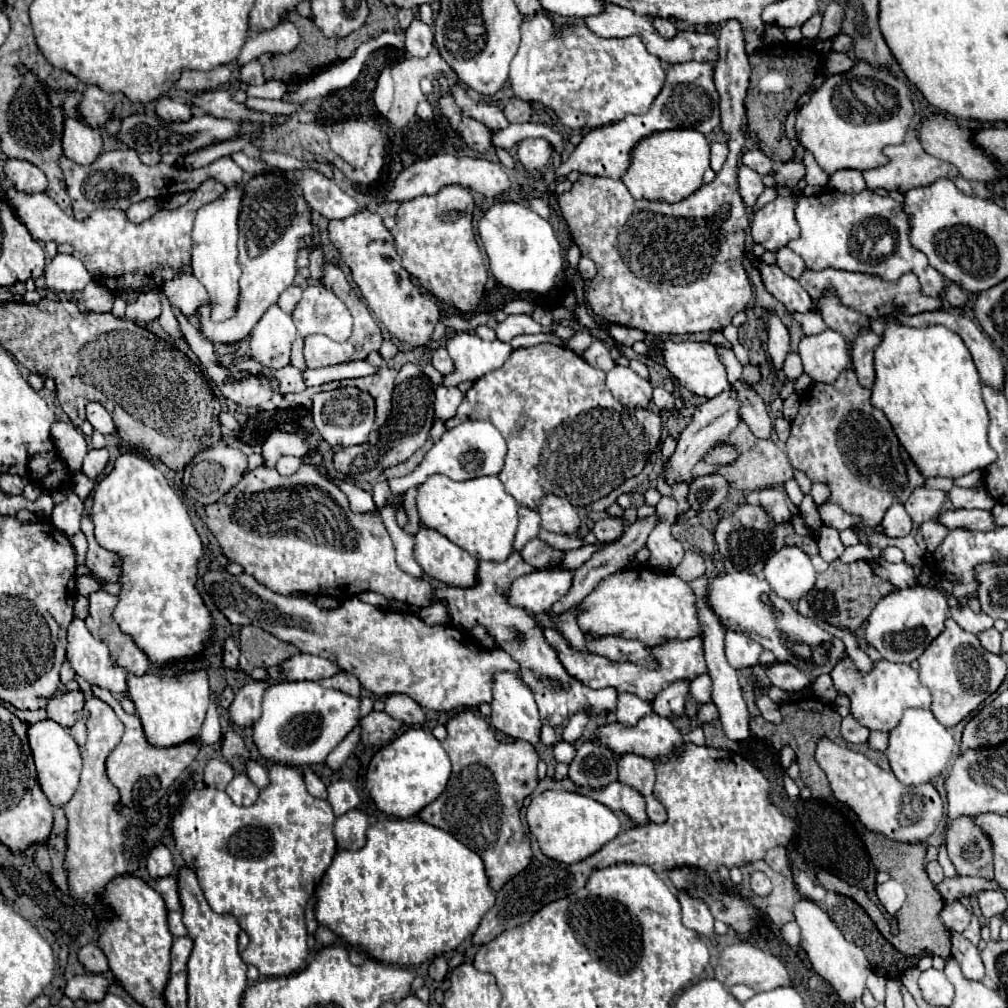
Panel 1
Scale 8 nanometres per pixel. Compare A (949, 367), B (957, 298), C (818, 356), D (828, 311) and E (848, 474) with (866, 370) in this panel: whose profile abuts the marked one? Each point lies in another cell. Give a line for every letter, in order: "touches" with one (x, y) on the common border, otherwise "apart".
A: touches (873, 363)
B: apart
C: touches (850, 354)
D: touches (859, 331)
E: touches (857, 379)

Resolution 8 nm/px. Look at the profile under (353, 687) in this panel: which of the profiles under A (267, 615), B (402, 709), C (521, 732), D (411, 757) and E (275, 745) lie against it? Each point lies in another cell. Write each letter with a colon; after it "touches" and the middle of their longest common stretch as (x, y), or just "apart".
A: touches (354, 676)
B: apart
C: apart
D: apart
E: touches (338, 690)

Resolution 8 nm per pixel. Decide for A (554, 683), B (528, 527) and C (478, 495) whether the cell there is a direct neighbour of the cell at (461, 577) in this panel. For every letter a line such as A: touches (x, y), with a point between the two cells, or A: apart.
A: touches (468, 587)
B: apart
C: touches (450, 540)

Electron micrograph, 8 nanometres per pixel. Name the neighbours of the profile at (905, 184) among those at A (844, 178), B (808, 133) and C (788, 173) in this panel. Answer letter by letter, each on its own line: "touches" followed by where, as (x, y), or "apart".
A: touches (864, 179)
B: touches (885, 154)
C: apart

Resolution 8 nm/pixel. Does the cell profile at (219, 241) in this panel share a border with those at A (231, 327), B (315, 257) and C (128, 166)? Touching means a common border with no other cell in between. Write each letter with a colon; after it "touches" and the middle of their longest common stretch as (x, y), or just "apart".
A: touches (238, 264)
B: apart
C: touches (234, 184)

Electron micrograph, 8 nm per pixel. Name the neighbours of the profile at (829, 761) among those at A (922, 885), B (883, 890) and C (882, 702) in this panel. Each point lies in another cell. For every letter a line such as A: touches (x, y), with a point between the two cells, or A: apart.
A: touches (889, 837)
B: apart
C: apart

